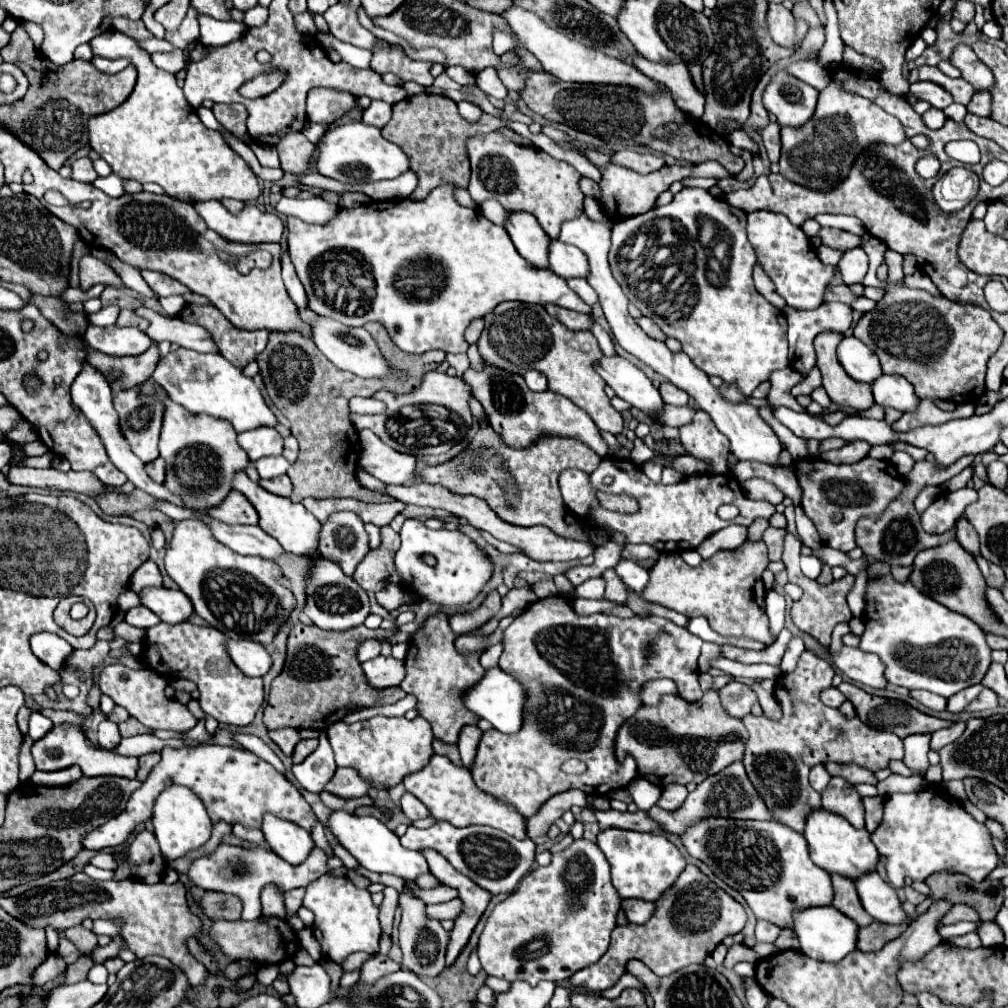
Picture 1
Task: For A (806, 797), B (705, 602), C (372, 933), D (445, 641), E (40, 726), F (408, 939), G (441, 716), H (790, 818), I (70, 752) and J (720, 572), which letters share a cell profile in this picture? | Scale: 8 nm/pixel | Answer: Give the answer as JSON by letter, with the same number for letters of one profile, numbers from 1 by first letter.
{"A":1,"B":2,"C":3,"D":4,"E":5,"F":6,"G":4,"H":1,"I":7,"J":2}

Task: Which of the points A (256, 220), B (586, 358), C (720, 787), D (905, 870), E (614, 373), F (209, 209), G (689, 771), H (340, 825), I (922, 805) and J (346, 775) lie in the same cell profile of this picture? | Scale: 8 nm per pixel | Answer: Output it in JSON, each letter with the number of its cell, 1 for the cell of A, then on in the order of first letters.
{"A":1,"B":2,"C":3,"D":4,"E":5,"F":1,"G":6,"H":7,"I":4,"J":8}

